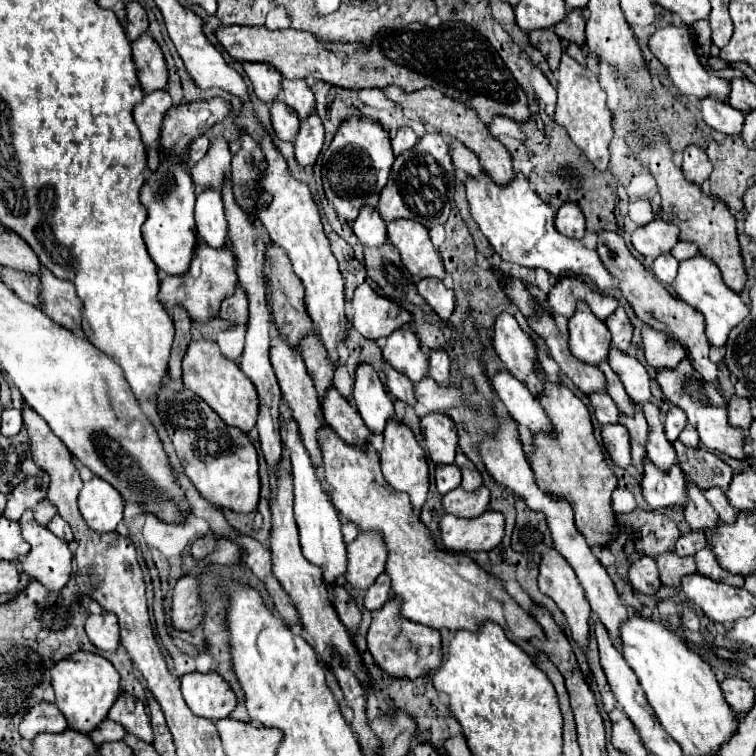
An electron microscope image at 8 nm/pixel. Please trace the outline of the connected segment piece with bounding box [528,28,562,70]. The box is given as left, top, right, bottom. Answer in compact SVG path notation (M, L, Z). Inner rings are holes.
M542 28L542 30L532 30L530 36L530 44L534 48L538 48L544 58L548 60L550 70L558 70L560 58L562 58L562 42L560 38L554 34L552 28Z

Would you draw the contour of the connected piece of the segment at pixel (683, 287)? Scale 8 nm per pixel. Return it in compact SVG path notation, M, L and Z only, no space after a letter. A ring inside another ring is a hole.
M702 254L680 262L678 276L676 276L672 288L674 288L674 292L680 300L684 300L686 304L690 304L692 308L696 308L698 312L704 314L704 318L706 318L706 336L708 336L710 344L714 344L714 346L724 346L726 340L728 340L730 330L734 326L738 326L748 314L748 306L740 300L740 296L722 282L718 266Z

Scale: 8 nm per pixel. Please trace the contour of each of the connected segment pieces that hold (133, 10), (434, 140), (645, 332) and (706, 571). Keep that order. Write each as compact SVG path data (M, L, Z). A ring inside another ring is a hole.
M128 2L126 12L128 12L126 36L132 42L132 40L136 40L140 34L144 34L148 30L148 16L146 16L146 10L138 2Z
M400 128L392 136L392 150L394 150L394 156L398 158L394 160L388 184L384 186L384 192L380 194L378 212L382 220L392 222L392 220L408 218L408 220L424 224L426 228L444 224L450 214L450 200L454 198L454 166L450 160L446 138L438 132L430 132L418 140L410 128Z
M650 326L642 328L642 348L646 362L654 368L672 368L686 356L684 348L676 340L670 340L666 334Z
M710 546L702 548L700 552L696 552L696 554L694 554L694 560L696 560L698 574L702 574L702 576L706 576L706 578L712 578L712 580L716 580L716 582L724 582L724 584L728 584L728 586L732 586L732 588L742 588L744 578L742 578L742 576L736 576L736 574L730 574L728 570L724 570L724 568L718 564L718 560L716 560L716 556L714 556L714 552L712 552Z

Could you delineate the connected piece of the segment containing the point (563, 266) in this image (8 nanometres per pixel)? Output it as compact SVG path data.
M518 174L512 186L496 186L488 176L482 180L466 180L466 196L470 202L470 212L482 234L488 238L492 248L500 254L502 260L514 262L526 268L544 268L556 278L580 276L590 280L600 292L610 294L618 290L618 278L612 276L598 258L596 250L586 248L580 240L572 240L560 234L554 226L556 212L538 198L538 194L528 188L528 180Z

